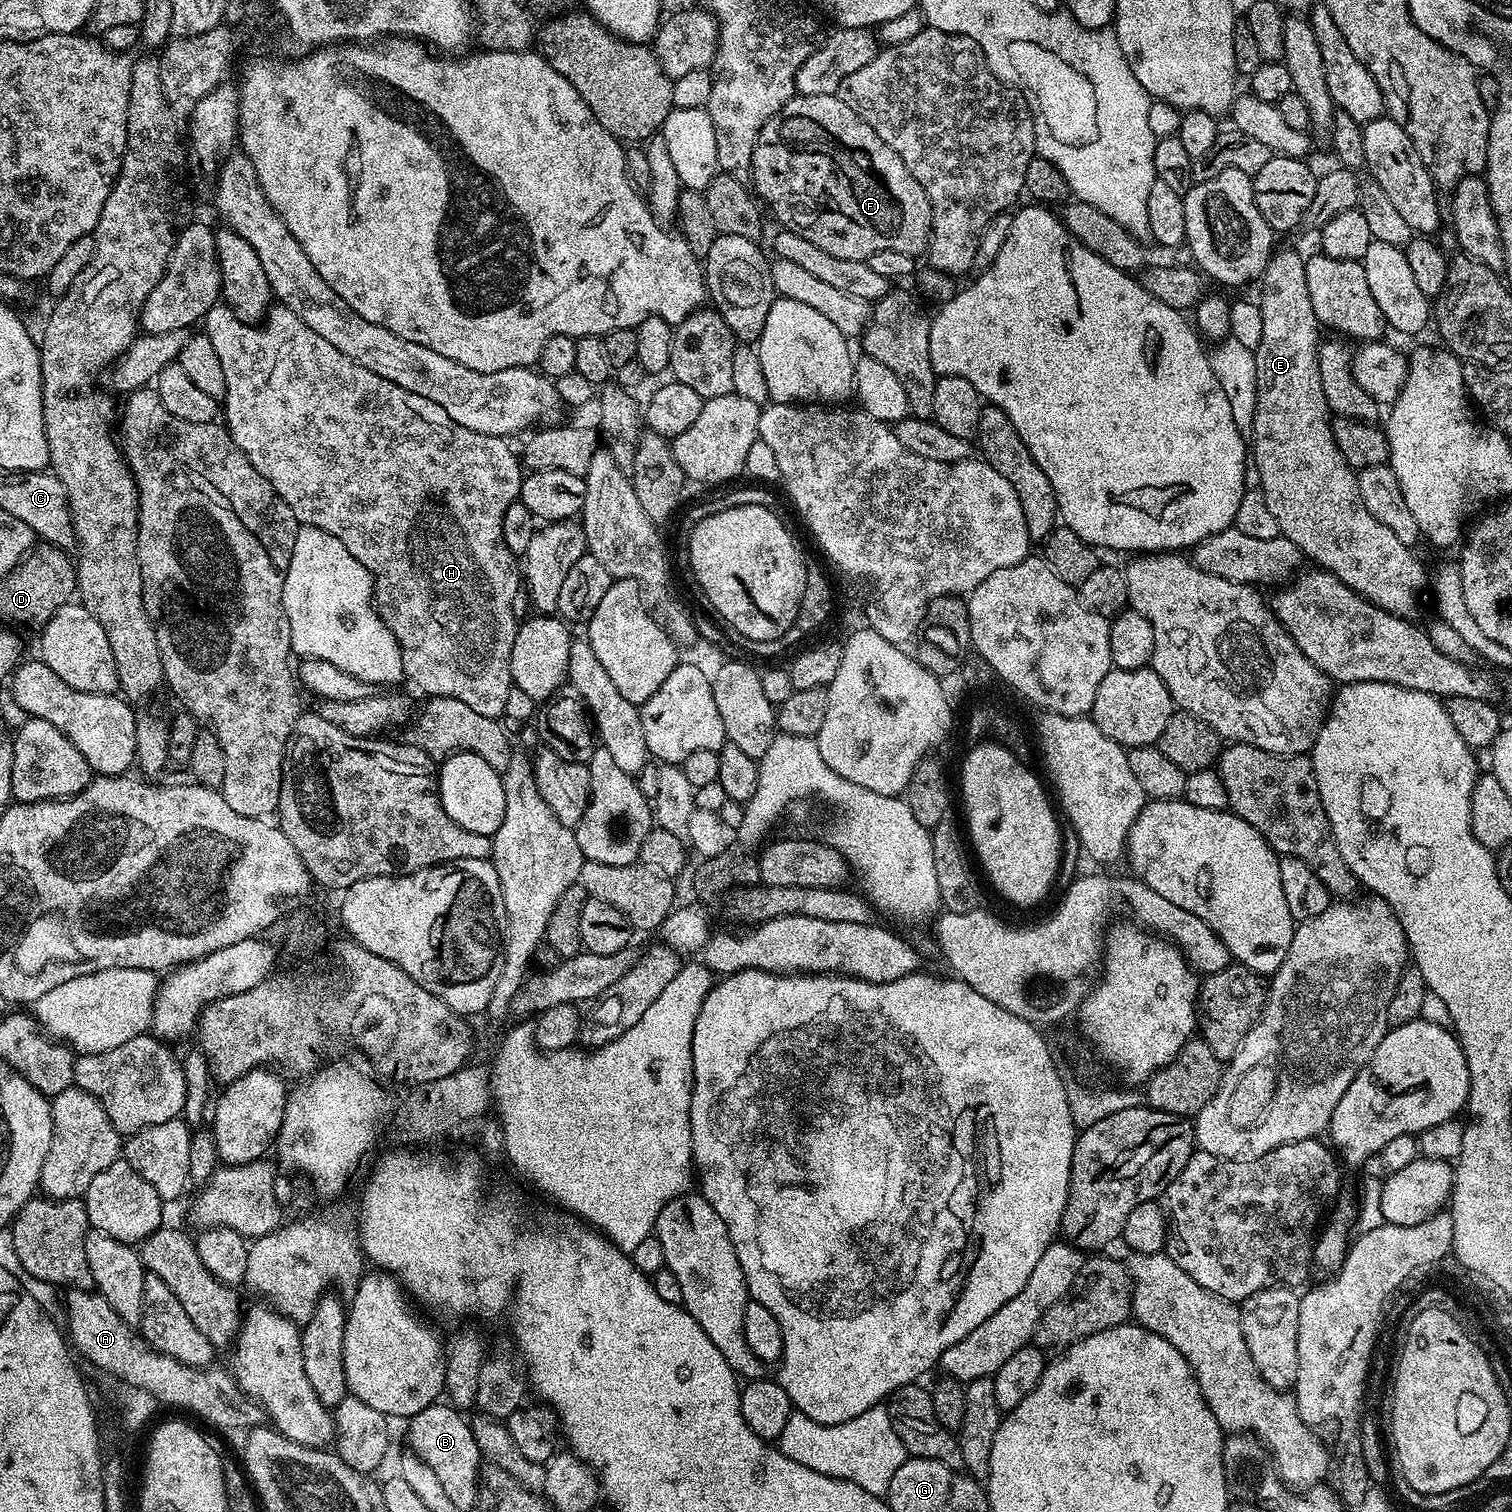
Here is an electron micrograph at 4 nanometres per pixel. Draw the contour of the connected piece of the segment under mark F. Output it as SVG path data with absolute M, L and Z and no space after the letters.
M796 94L786 102L786 106L782 106L782 110L775 112L758 134L758 142L754 146L752 155L750 184L755 195L763 201L766 208L766 203L768 203L768 208L772 211L773 218L780 223L781 229L802 234L806 242L814 242L814 246L822 246L822 250L826 250L826 254L834 254L834 258L868 260L870 254L878 250L898 250L898 254L916 258L919 257L919 252L921 255L927 249L928 237L932 235L932 204L926 198L926 190L922 190L922 186L918 186L918 182L906 170L906 162L902 162L902 158L898 158L898 154L894 154L894 150L890 150L890 146L886 146L886 142L882 142L882 138L874 134L872 127L847 102L841 100L839 95L802 96Z

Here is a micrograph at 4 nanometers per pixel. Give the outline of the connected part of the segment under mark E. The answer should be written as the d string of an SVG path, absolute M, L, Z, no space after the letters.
M1284 248L1273 251L1272 256L1268 259L1268 264L1264 268L1263 276L1259 277L1260 297L1258 303L1262 314L1262 340L1255 348L1256 354L1256 373L1258 374L1258 398L1256 399L1256 409L1254 410L1254 422L1252 423L1252 434L1250 437L1250 458L1254 462L1258 462L1258 474L1260 475L1260 493L1266 498L1266 507L1270 509L1270 514L1274 514L1274 519L1278 521L1280 527L1280 535L1285 536L1290 542L1294 542L1294 546L1298 546L1298 550L1305 557L1312 559L1313 565L1319 566L1324 571L1334 574L1343 582L1350 590L1354 590L1358 595L1369 600L1371 604L1377 604L1382 610L1386 610L1390 614L1400 616L1403 620L1415 621L1416 615L1420 612L1420 599L1426 596L1426 589L1430 584L1430 576L1424 572L1424 564L1415 556L1413 549L1403 544L1401 539L1393 534L1387 526L1382 526L1382 522L1378 522L1378 518L1374 518L1374 514L1370 514L1370 510L1366 510L1366 502L1362 502L1362 494L1358 490L1358 482L1356 481L1357 473L1346 462L1346 458L1342 458L1342 450L1338 450L1338 446L1334 442L1334 434L1332 433L1332 421L1330 419L1330 409L1326 402L1326 394L1322 390L1322 378L1318 370L1318 350L1322 343L1322 325L1319 318L1314 314L1314 306L1310 303L1310 289L1306 287L1306 266L1304 265L1305 257L1299 256L1292 248Z

